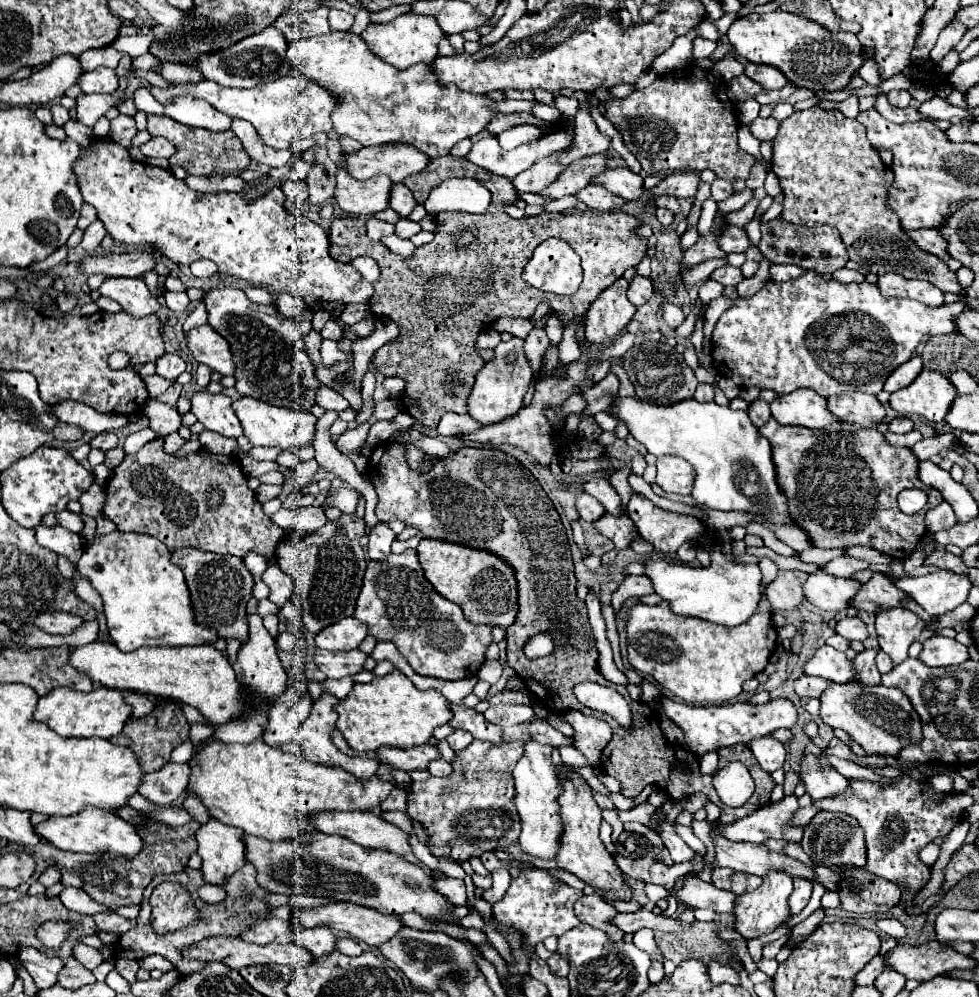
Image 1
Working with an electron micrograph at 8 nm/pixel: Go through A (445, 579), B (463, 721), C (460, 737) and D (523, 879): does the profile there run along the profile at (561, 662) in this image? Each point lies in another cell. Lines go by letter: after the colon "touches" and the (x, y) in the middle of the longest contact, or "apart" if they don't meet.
A: touches (493, 552)
B: apart
C: apart
D: apart

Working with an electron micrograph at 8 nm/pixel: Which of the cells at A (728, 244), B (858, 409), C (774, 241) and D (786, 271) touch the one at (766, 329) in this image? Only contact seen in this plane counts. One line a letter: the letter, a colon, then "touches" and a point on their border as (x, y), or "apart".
A: apart
B: touches (851, 391)
C: touches (814, 271)
D: touches (789, 279)

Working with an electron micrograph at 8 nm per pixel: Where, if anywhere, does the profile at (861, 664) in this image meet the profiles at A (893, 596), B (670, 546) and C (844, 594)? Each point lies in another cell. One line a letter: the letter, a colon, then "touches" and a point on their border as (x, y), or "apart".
A: apart
B: apart
C: apart

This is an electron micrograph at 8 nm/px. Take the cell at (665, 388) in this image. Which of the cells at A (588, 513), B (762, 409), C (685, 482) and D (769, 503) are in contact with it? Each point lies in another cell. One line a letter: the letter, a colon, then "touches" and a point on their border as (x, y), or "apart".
A: apart
B: apart
C: apart
D: touches (661, 405)

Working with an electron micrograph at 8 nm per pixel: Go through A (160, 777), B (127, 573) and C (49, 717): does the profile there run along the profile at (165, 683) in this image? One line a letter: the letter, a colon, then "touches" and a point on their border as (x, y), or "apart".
A: apart
B: touches (158, 645)
C: touches (111, 687)

